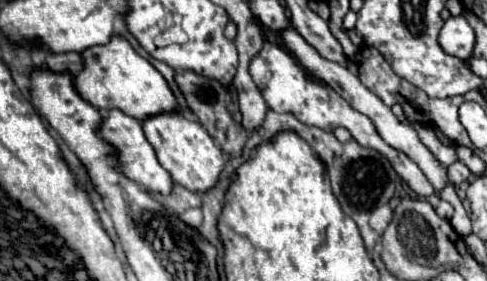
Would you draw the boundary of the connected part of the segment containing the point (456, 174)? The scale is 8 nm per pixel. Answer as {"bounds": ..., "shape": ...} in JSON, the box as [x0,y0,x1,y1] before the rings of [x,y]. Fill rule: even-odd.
{"bounds":[448,161,470,185],"shape":[[[454,161],[450,167],[448,167],[448,179],[450,179],[450,183],[454,183],[454,185],[460,185],[460,183],[464,183],[468,177],[470,177],[470,169],[466,167],[466,165],[462,165],[460,161]]]}

